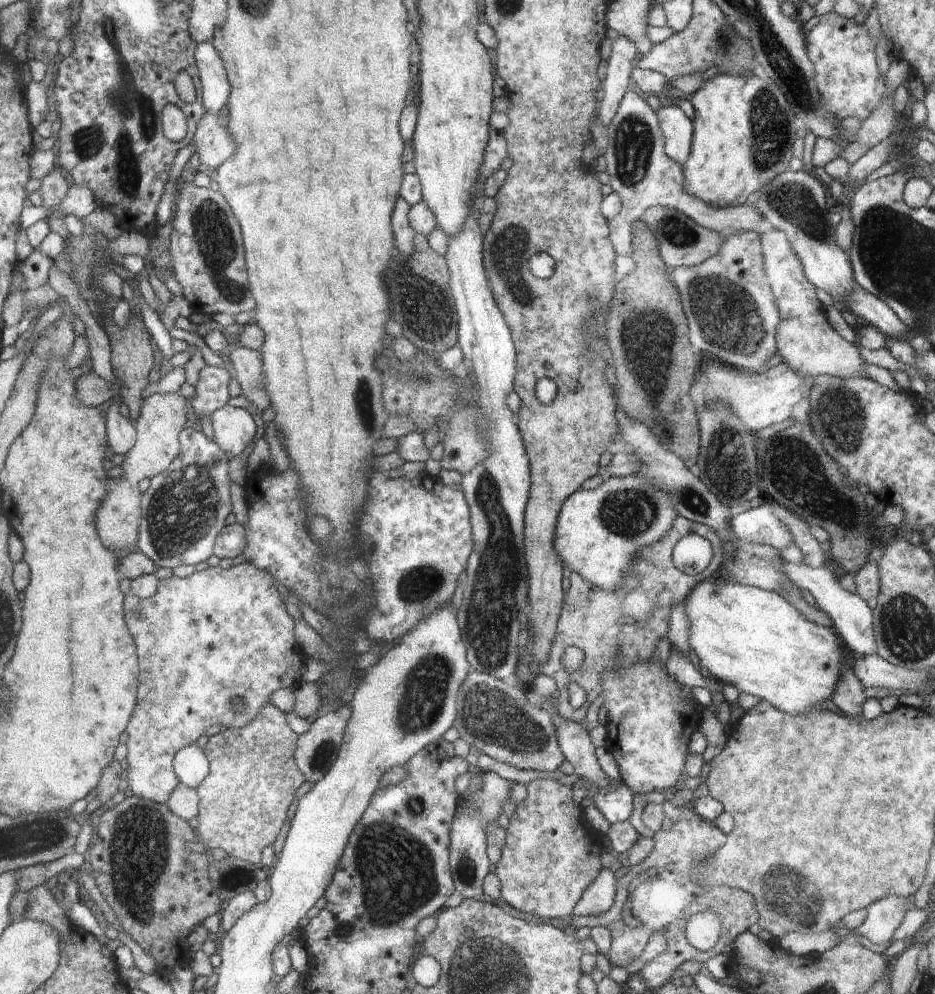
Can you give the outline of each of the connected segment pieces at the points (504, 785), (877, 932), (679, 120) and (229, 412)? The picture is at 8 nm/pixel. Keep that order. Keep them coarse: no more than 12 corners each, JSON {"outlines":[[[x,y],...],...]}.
{"outlines":[[[496,773],[464,797],[452,828],[452,870],[464,899],[490,874],[487,828],[513,781]],[[890,895],[868,906],[859,934],[874,944],[892,942],[904,918]],[[678,105],[656,116],[665,153],[683,168],[693,122]],[[228,404],[212,417],[217,443],[242,454],[256,432],[244,407]]]}

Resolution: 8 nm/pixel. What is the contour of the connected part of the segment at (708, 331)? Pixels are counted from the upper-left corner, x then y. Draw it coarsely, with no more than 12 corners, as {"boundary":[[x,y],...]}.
{"boundary":[[761,235],[671,269],[697,354],[750,372],[782,318]]}

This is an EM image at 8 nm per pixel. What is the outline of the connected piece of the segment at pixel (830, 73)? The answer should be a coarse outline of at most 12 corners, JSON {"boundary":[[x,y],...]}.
{"boundary":[[833,10],[806,27],[810,72],[840,120],[887,96],[876,38]]}

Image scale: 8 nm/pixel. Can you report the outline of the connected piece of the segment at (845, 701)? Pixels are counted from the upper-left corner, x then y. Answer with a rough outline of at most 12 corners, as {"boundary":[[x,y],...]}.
{"boundary":[[853,655],[832,702],[844,715],[861,714],[864,687],[853,671]]}

